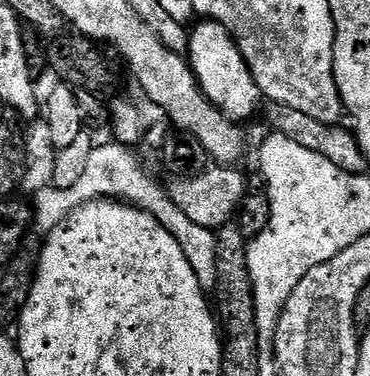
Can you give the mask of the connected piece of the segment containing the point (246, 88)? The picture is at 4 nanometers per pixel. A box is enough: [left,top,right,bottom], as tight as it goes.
[187,19,261,122]

